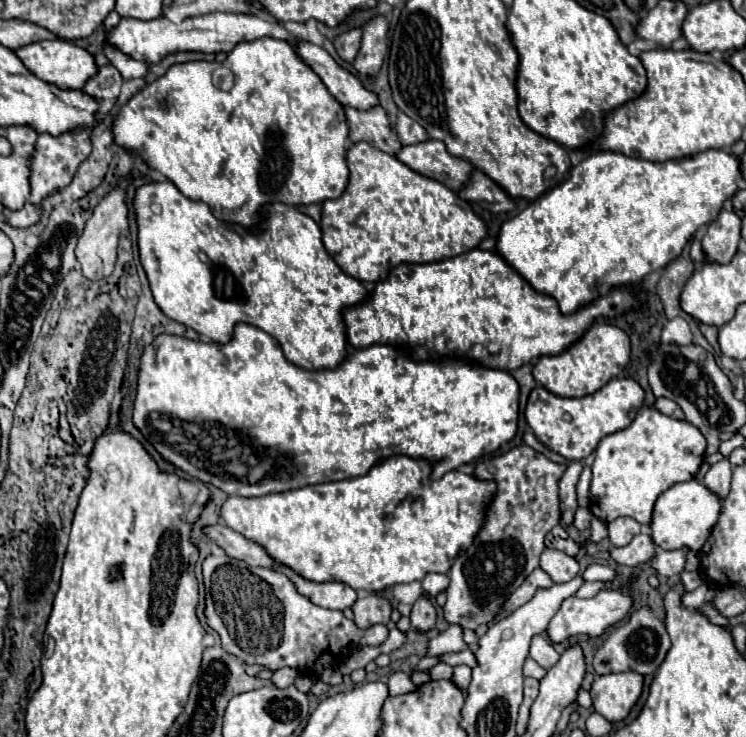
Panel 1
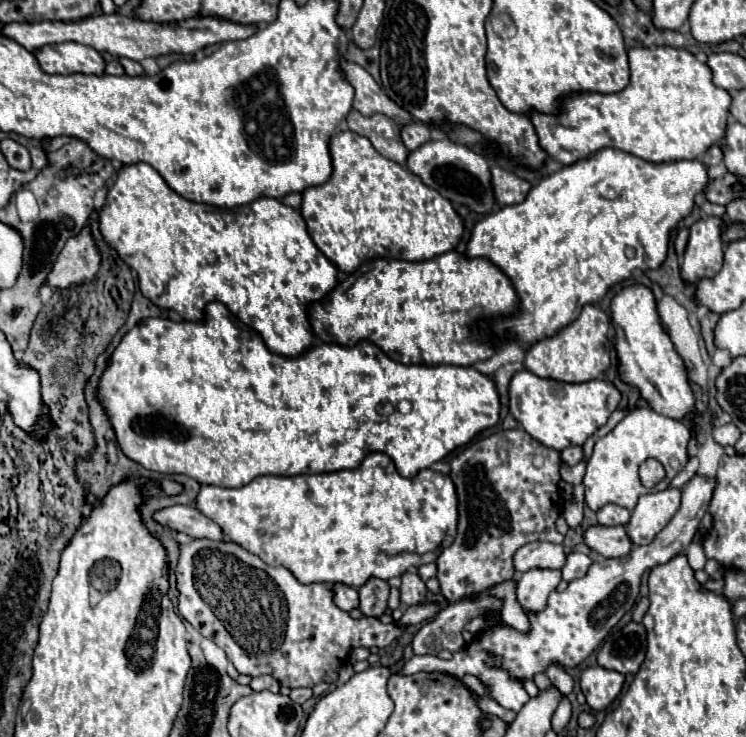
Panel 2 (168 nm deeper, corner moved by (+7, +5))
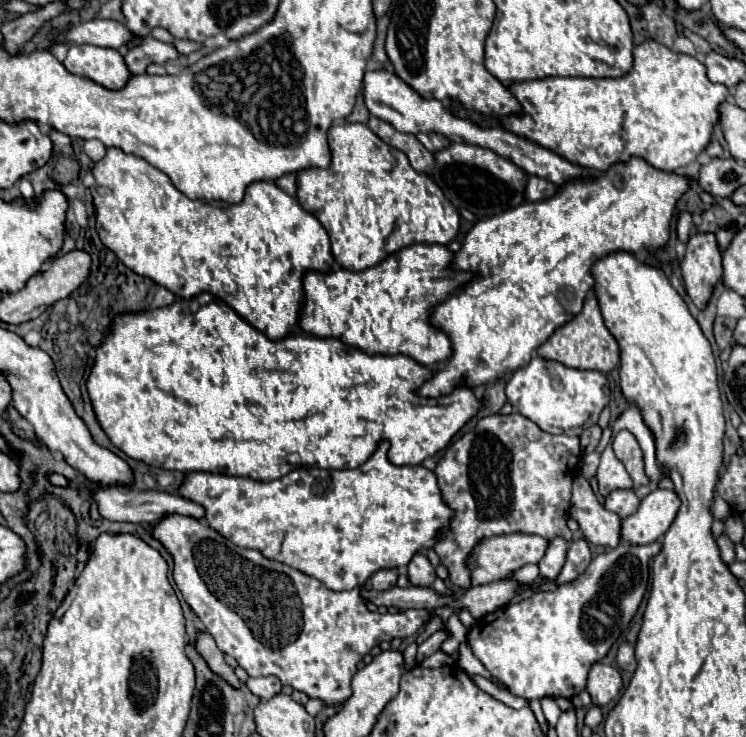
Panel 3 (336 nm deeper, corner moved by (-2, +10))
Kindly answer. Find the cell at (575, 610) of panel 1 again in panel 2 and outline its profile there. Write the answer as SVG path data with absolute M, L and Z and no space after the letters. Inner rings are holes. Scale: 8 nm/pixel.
M700 475L692 477L692 481L682 489L680 509L670 519L670 523L656 535L652 543L632 547L632 551L624 557L592 563L588 573L580 579L570 581L562 593L552 591L544 611L528 613L530 619L528 633L518 633L516 629L504 623L494 623L482 629L478 635L474 635L474 639L466 643L460 651L456 651L452 661L442 661L434 655L414 655L410 661L406 661L400 673L414 675L418 671L424 673L438 671L454 675L458 679L470 673L478 677L484 683L484 687L488 687L490 697L494 697L502 707L520 711L522 705L530 699L522 685L526 679L532 679L536 673L544 673L544 667L550 667L552 663L564 669L580 665L604 641L604 637L612 631L612 627L634 607L642 573L660 563L670 561L674 555L682 553L690 545L700 525L700 519L704 517L710 505L714 487L716 487L714 479L706 479Z

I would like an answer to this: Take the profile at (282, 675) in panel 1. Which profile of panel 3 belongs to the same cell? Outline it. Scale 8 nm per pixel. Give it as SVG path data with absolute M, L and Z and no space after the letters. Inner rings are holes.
M261 676L261 678L249 678L247 688L259 696L261 700L269 700L273 694L281 692L281 682L275 676Z

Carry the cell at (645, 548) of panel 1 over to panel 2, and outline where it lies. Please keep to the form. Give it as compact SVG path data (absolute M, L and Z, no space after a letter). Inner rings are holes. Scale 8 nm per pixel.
M594 525L594 527L588 527L584 531L584 543L600 553L602 557L624 557L632 543L626 535L626 529L622 525L616 525L616 527L604 527L604 525Z

